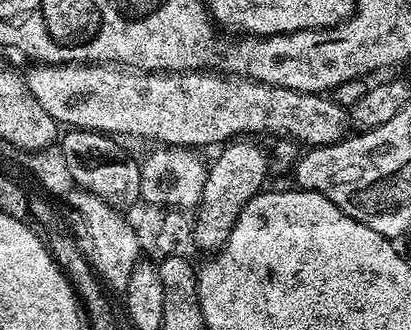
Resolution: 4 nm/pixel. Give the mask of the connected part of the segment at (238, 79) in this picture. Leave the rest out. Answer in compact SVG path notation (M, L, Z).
M36 64L33 67L32 71L27 71L26 81L34 100L38 100L38 104L42 104L42 108L46 108L46 112L50 112L50 116L54 121L68 128L99 130L109 136L129 134L132 138L149 138L150 141L156 142L152 144L163 144L165 147L186 146L189 148L212 146L215 142L224 144L233 136L255 135L252 134L255 130L265 130L266 133L272 134L271 136L275 136L276 138L293 138L304 148L329 146L330 144L339 142L350 130L348 110L338 105L331 96L325 96L323 93L307 94L301 90L271 86L265 82L254 82L251 78L243 76L225 76L220 72L133 72L131 69L121 68L116 64Z

